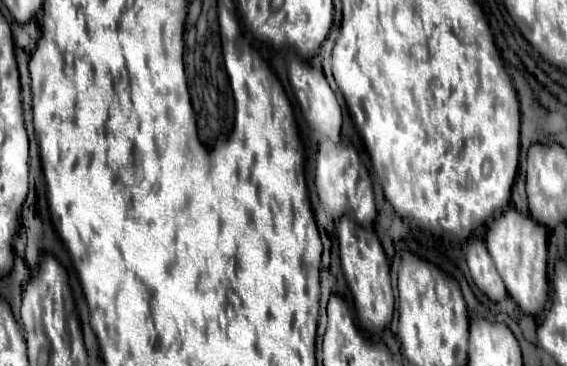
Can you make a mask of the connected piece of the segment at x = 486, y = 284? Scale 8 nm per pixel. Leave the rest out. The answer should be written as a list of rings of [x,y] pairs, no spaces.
[[[471,238],[467,244],[467,266],[469,266],[469,272],[471,272],[475,286],[491,302],[501,302],[507,298],[505,284],[503,284],[501,276],[497,274],[485,244],[479,238]]]

